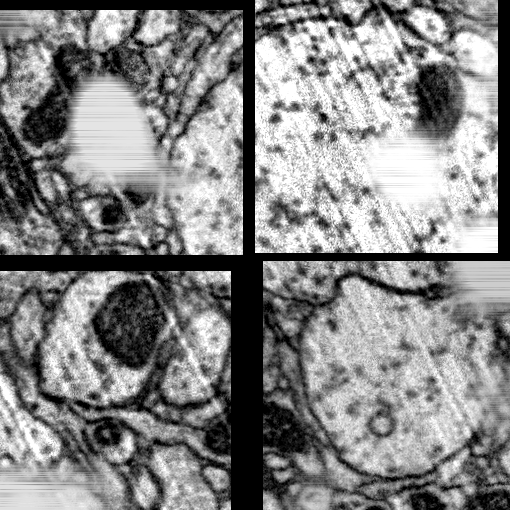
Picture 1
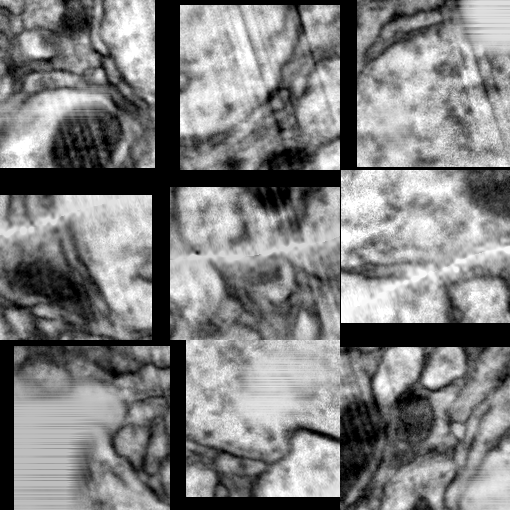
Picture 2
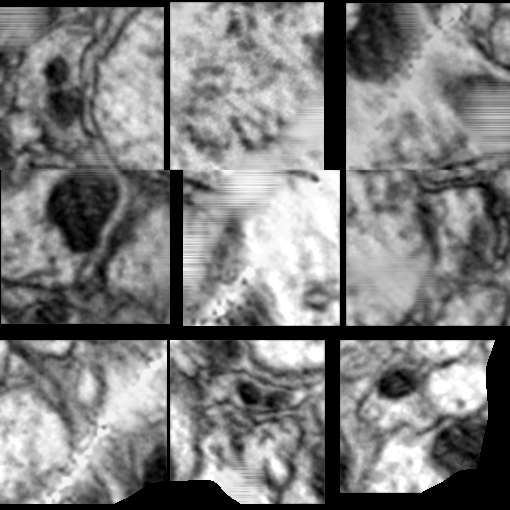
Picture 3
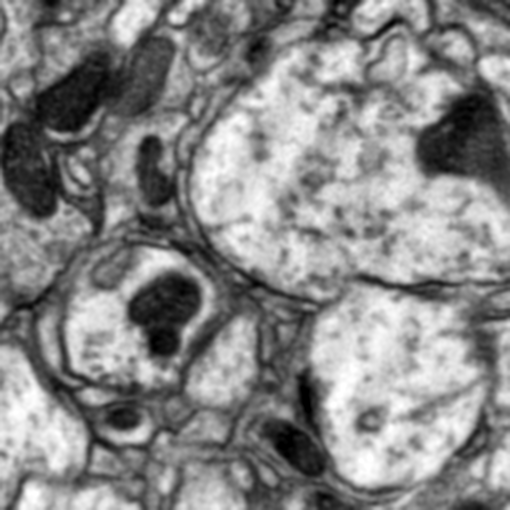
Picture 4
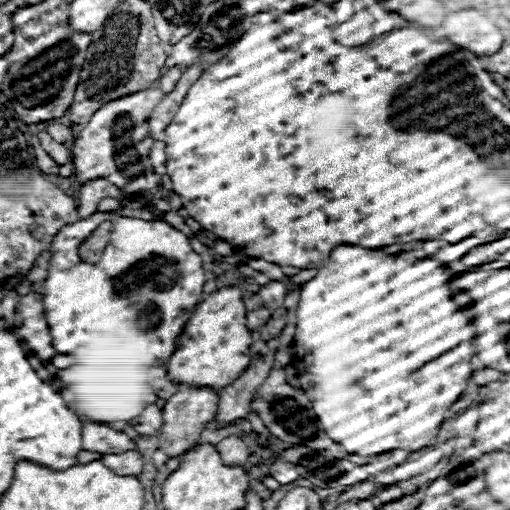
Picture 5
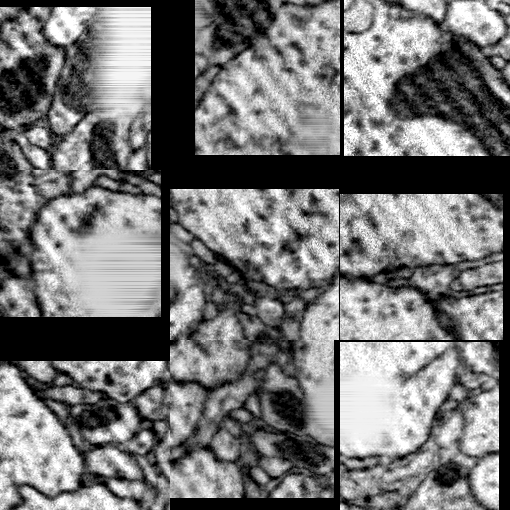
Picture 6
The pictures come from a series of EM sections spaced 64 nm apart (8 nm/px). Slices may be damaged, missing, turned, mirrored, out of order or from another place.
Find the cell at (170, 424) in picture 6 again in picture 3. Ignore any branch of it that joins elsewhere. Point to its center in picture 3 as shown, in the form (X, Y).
(138, 318)

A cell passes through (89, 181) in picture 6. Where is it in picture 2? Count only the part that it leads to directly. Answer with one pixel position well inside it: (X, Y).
(39, 44)

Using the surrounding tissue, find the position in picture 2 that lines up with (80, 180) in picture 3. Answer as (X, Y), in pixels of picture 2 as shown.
(84, 123)

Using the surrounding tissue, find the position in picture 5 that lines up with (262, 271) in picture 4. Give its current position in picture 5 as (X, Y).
(243, 238)

